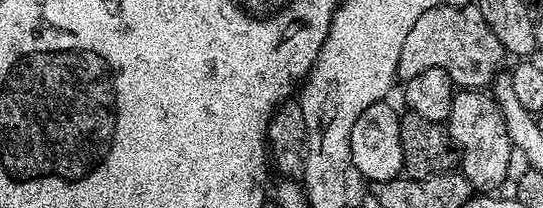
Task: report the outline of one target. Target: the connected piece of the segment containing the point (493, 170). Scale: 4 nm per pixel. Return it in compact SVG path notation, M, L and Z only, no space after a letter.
M458 89L453 95L447 129L459 151L460 173L473 185L474 191L493 192L496 191L493 190L496 186L504 184L505 177L513 166L515 151L511 136L507 136L503 112L497 106L492 93L484 89Z

